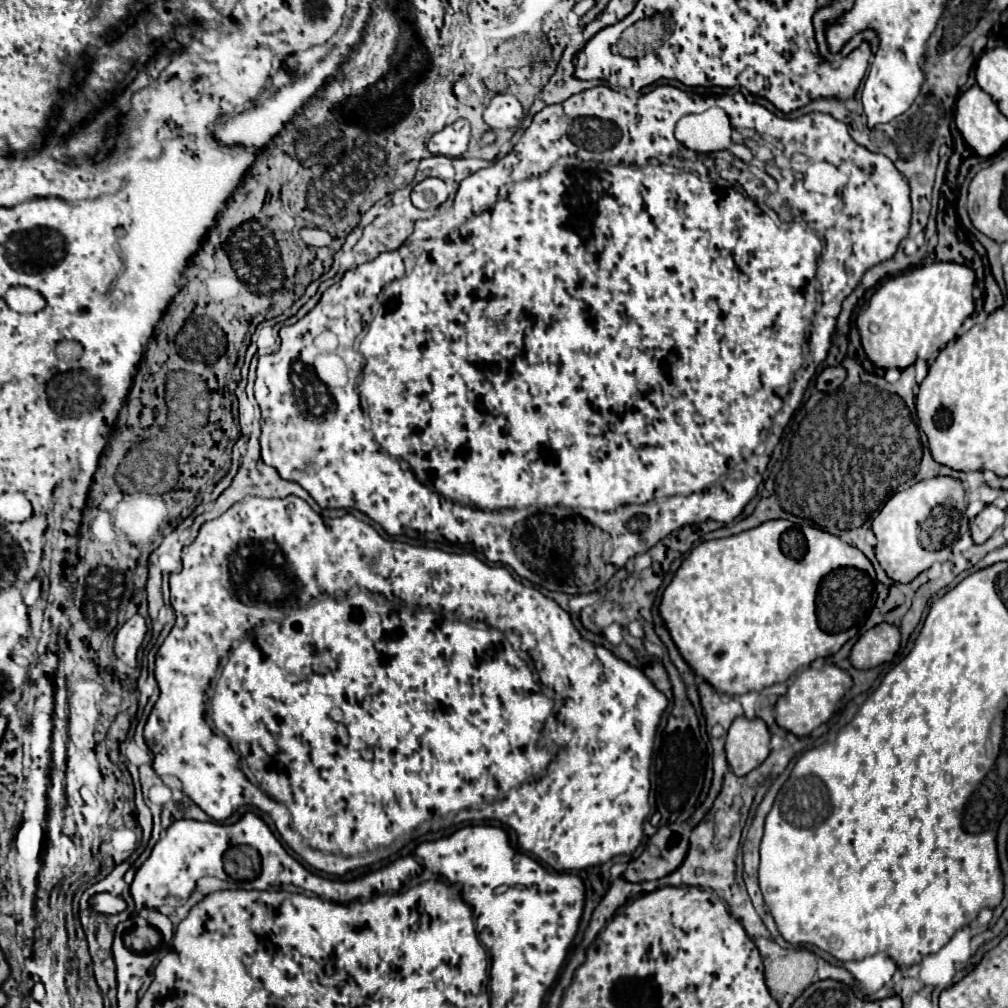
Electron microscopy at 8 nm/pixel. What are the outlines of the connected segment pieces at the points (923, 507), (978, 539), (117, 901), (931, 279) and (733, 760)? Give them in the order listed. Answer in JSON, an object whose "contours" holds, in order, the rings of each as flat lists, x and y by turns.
{"contours":[[[934,477,896,493,872,521,872,531,878,539,876,559,892,581,910,583,932,563,944,563,952,555,952,541,960,529,960,519,966,511,964,489,958,479]],[[986,505,970,523,970,533,974,543,984,543,990,539,1006,521,1006,513,996,505]],[[98,893,98,895,90,897,90,907,104,915,116,915,126,909,126,903,120,897,114,897,110,893]],[[932,263,884,281,856,319,856,327,858,327,860,341,868,361,884,369,888,367,906,369,914,365,918,359,924,359,924,361,928,361,930,357,934,359,938,351,944,349,946,343,956,337,964,319,972,315,974,311,972,289,974,289,974,271,958,263]],[[734,719,726,737,726,759,734,775,744,777,770,753,770,733,762,719]]]}

